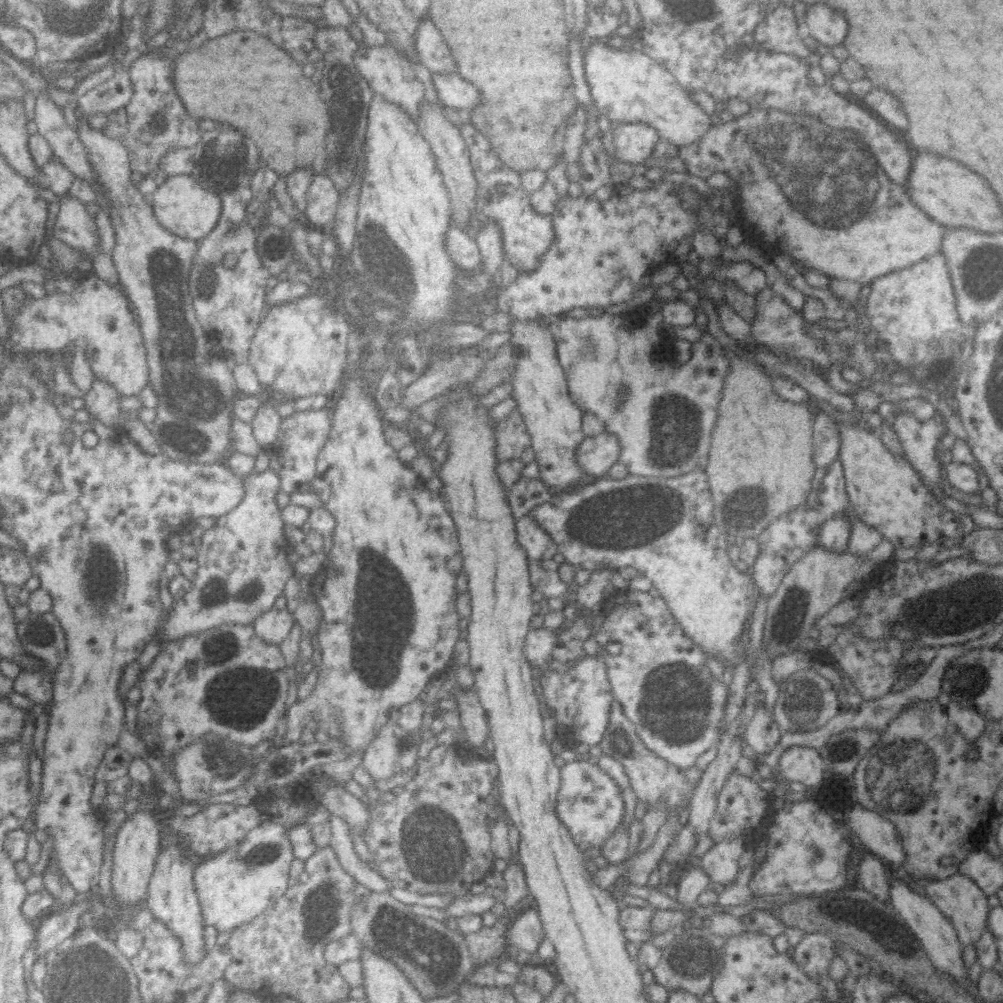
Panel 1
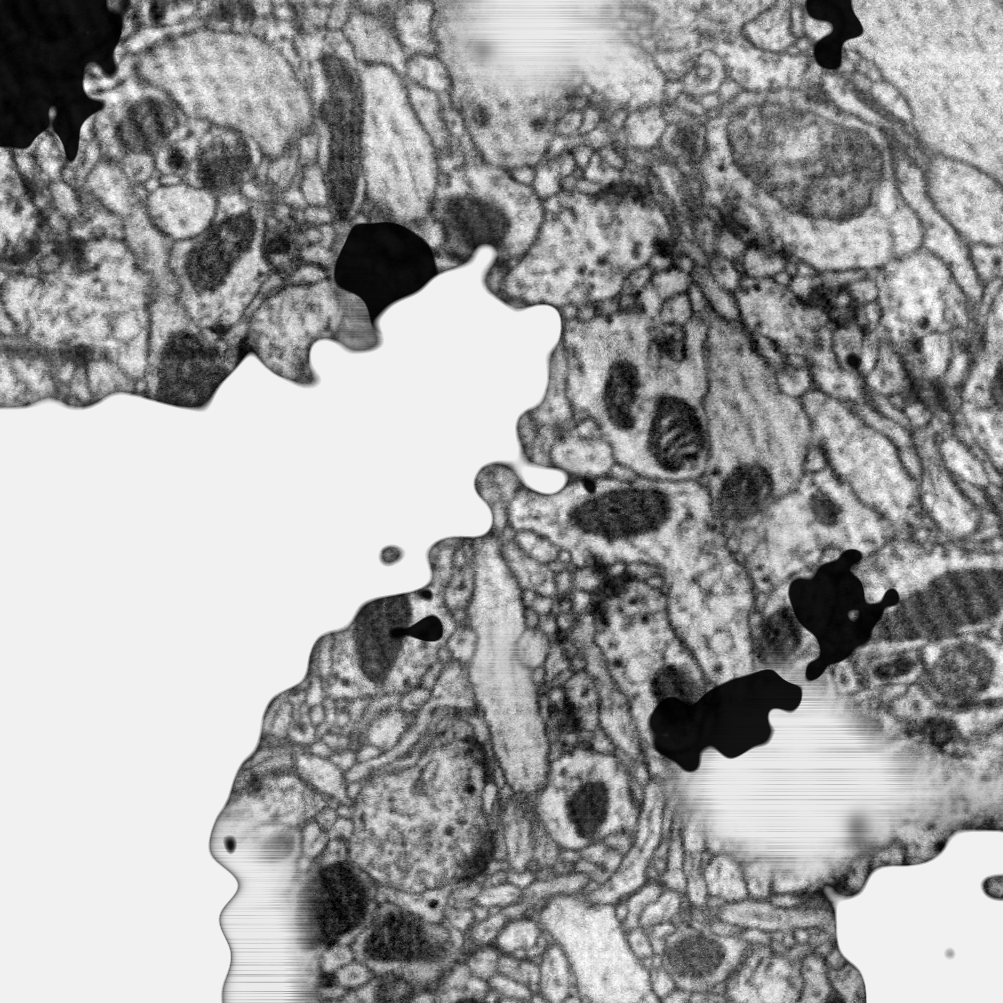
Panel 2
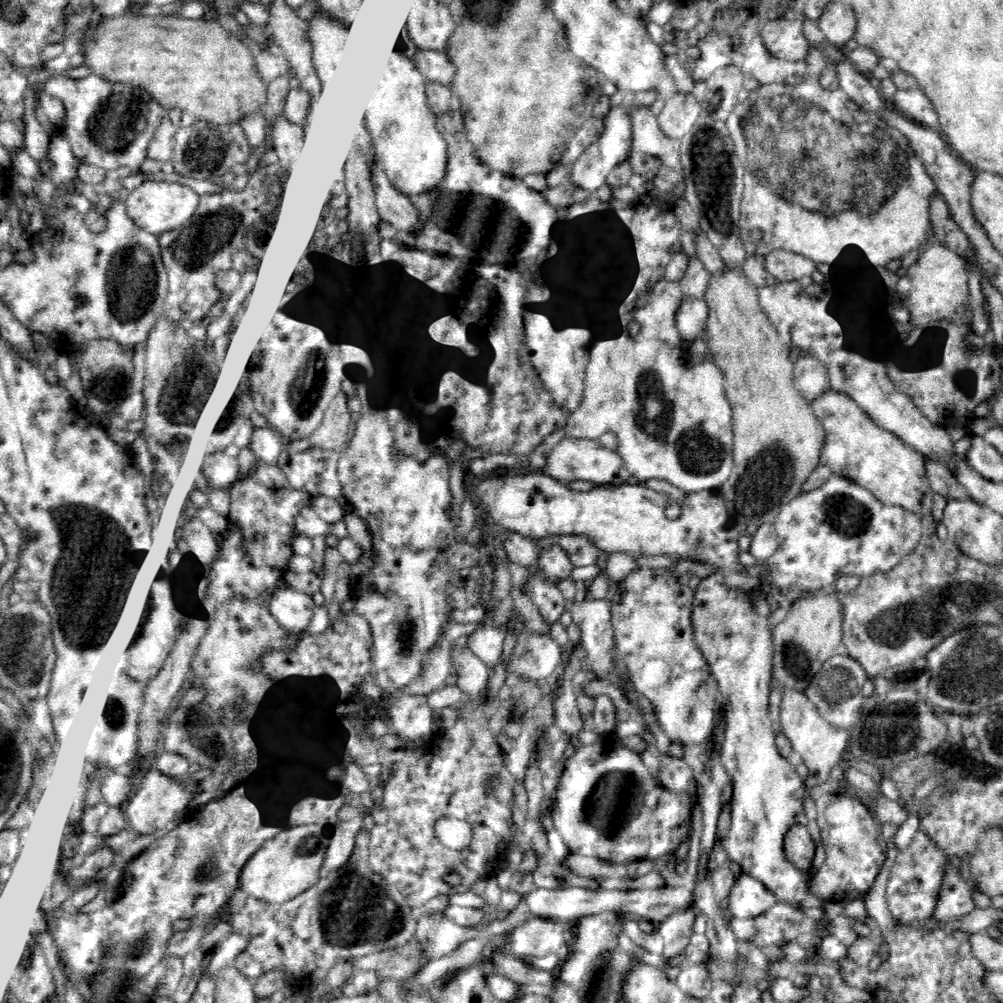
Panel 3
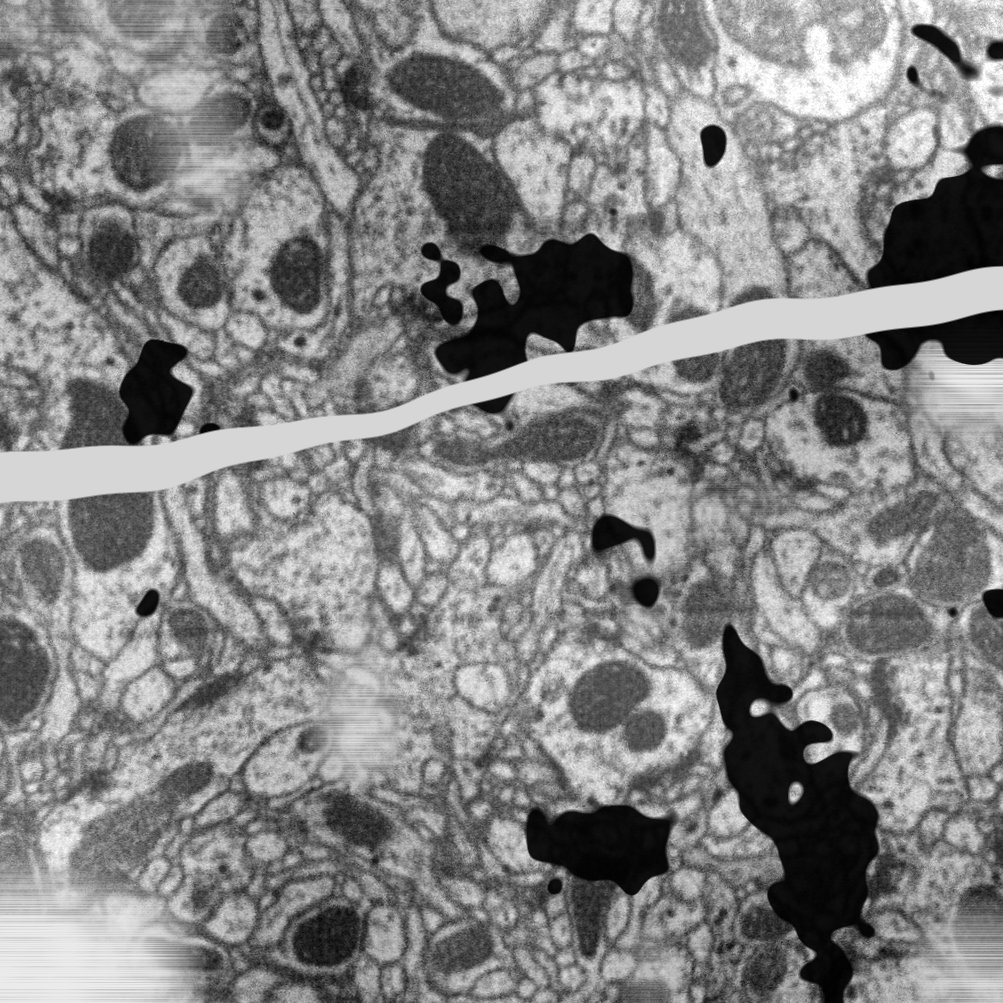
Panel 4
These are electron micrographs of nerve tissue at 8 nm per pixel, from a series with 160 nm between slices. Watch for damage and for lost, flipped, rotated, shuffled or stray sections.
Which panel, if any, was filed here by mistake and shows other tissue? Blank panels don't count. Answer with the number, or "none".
none

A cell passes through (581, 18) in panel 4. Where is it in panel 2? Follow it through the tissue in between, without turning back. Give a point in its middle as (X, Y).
(547, 182)

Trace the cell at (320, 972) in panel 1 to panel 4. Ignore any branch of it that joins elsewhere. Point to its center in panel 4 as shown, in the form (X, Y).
(343, 815)

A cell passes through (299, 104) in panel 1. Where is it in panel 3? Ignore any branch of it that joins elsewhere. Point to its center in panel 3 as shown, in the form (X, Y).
(200, 67)

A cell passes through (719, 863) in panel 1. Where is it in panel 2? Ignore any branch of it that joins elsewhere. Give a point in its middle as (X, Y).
(725, 877)

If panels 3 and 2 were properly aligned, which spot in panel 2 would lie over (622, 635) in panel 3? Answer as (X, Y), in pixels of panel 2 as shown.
(606, 628)

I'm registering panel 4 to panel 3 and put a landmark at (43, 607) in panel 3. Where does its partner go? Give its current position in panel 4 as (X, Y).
(58, 530)

